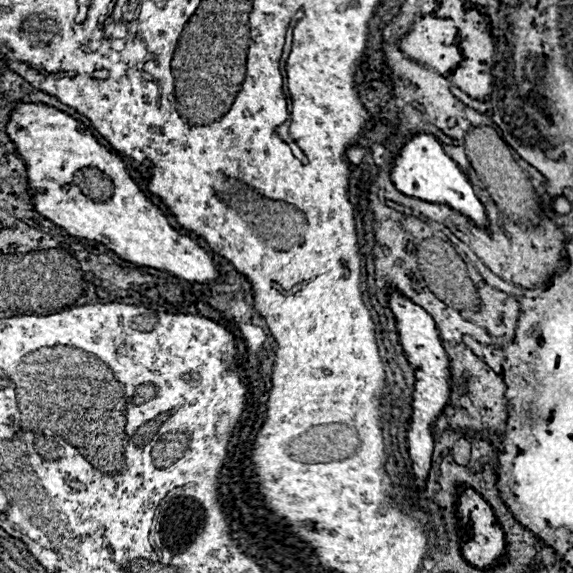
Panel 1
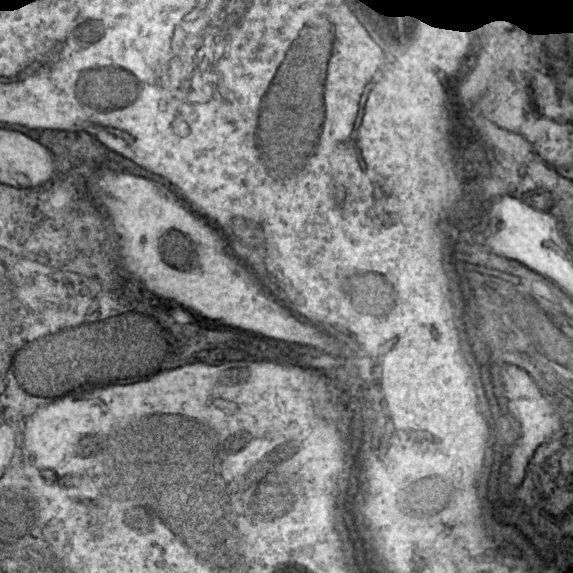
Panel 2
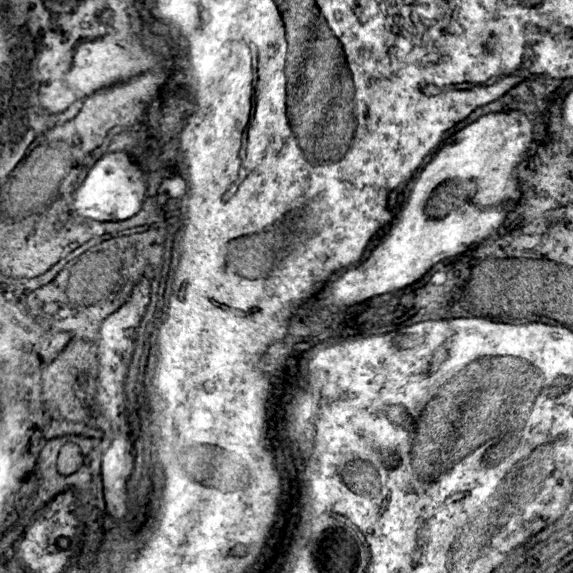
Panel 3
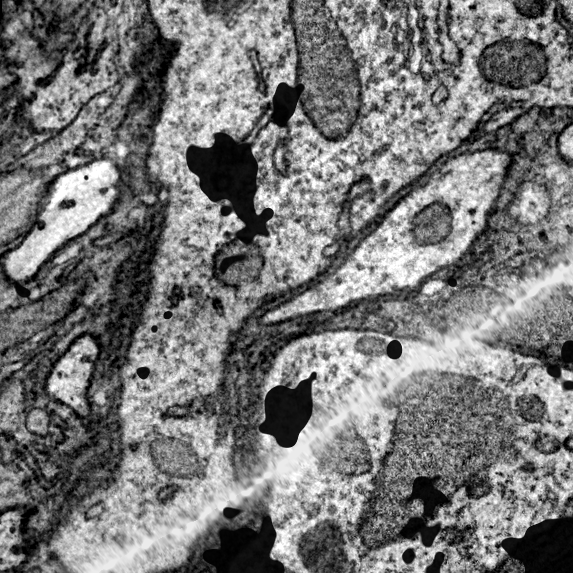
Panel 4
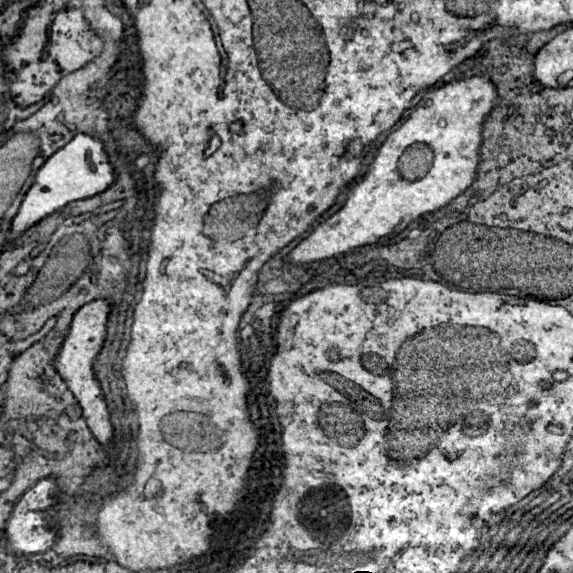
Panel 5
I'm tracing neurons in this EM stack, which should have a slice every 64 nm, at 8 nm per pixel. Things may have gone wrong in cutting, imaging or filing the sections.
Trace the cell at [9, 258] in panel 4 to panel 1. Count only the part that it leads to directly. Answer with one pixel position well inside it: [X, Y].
[421, 170]

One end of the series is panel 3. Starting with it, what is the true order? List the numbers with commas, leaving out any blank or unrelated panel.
3, 1, 5, 2, 4

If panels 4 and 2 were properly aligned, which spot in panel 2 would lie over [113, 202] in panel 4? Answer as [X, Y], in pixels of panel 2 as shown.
[502, 240]

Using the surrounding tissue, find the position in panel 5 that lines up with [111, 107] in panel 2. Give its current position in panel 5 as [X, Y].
[466, 16]

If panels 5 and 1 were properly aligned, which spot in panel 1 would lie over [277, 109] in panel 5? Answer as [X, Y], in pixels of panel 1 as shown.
[229, 116]

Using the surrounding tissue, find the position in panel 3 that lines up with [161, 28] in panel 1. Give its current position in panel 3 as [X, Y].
[362, 44]

